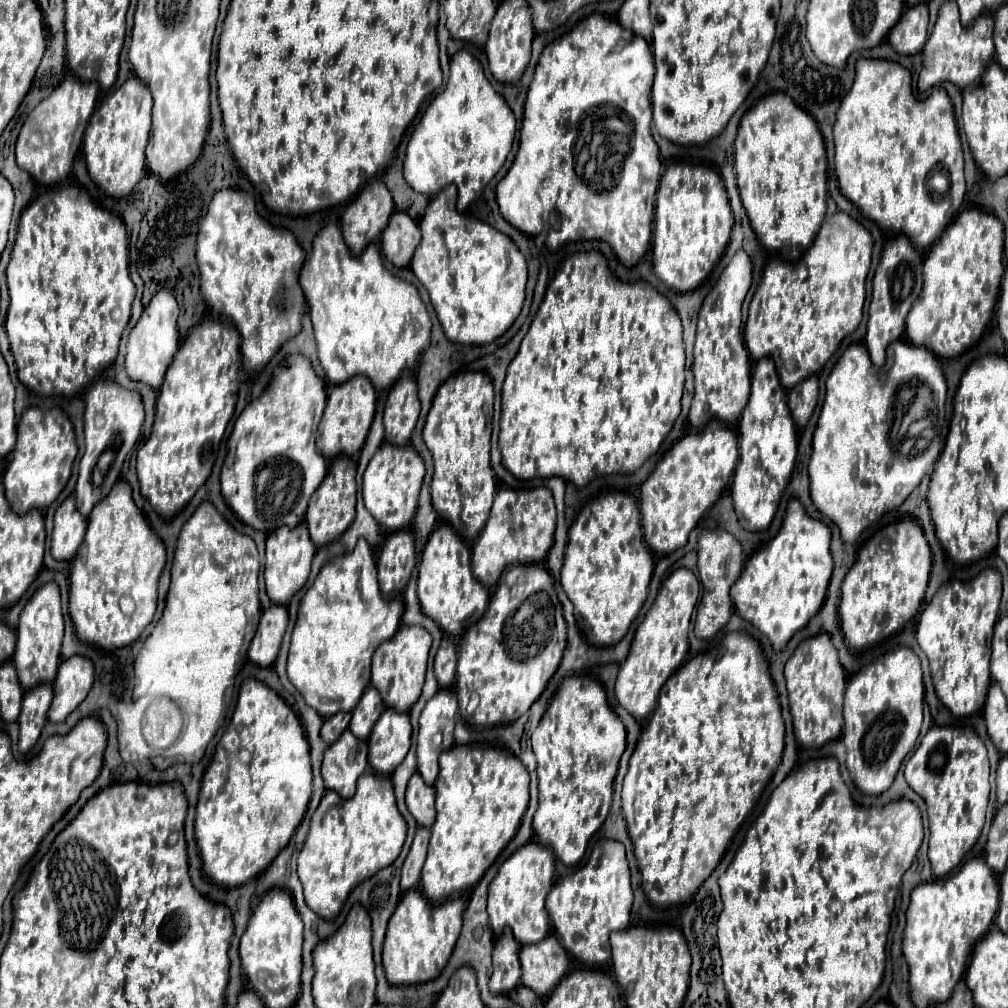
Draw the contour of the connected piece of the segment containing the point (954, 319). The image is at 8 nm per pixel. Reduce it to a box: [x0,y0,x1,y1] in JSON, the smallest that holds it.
[906,208,1004,358]

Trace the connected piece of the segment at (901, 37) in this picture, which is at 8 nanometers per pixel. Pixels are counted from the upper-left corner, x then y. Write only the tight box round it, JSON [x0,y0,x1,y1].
[888,4,928,54]

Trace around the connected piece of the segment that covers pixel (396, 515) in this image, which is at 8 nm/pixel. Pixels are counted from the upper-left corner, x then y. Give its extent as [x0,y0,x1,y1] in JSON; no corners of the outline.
[364,444,424,532]

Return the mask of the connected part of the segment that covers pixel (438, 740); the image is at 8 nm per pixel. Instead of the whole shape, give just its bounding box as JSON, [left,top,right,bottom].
[418,690,458,786]

